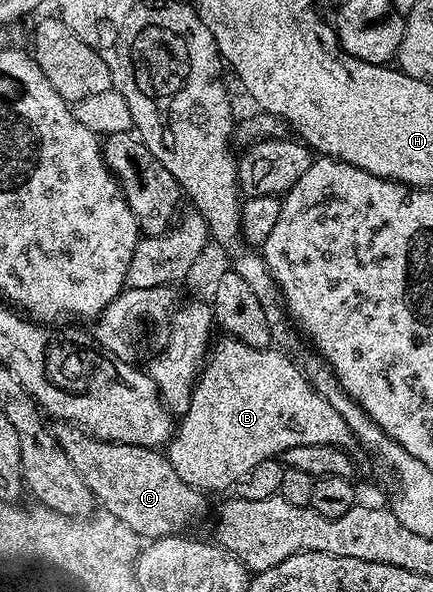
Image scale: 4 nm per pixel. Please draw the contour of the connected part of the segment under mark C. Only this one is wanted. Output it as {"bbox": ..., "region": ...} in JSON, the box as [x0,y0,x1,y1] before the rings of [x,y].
{"bbox":[52,423,209,538],"region":[[[68,423],[54,424],[52,431],[67,459],[71,459],[71,467],[79,471],[100,508],[138,538],[172,537],[204,519],[209,509],[209,501],[205,498],[208,496],[185,483],[164,452],[147,445],[101,441],[78,425]]]}

